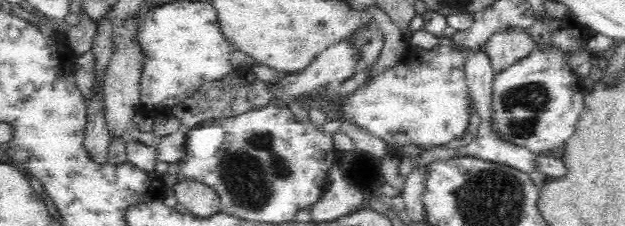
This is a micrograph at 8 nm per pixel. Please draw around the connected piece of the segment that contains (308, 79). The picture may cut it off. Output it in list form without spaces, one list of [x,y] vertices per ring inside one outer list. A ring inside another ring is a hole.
[[[348,37],[340,39],[339,41],[330,43],[324,50],[320,51],[314,57],[314,60],[310,62],[304,70],[297,73],[287,73],[284,78],[280,78],[273,83],[268,83],[268,89],[272,92],[273,96],[278,100],[282,100],[284,104],[290,109],[290,111],[296,117],[296,121],[300,121],[304,124],[311,124],[310,116],[308,116],[309,107],[302,106],[301,99],[306,94],[310,94],[311,90],[315,88],[323,88],[329,82],[338,80],[338,82],[344,82],[348,78],[352,77],[356,72],[356,64],[360,61],[360,45],[358,41],[354,43],[352,39]]]

